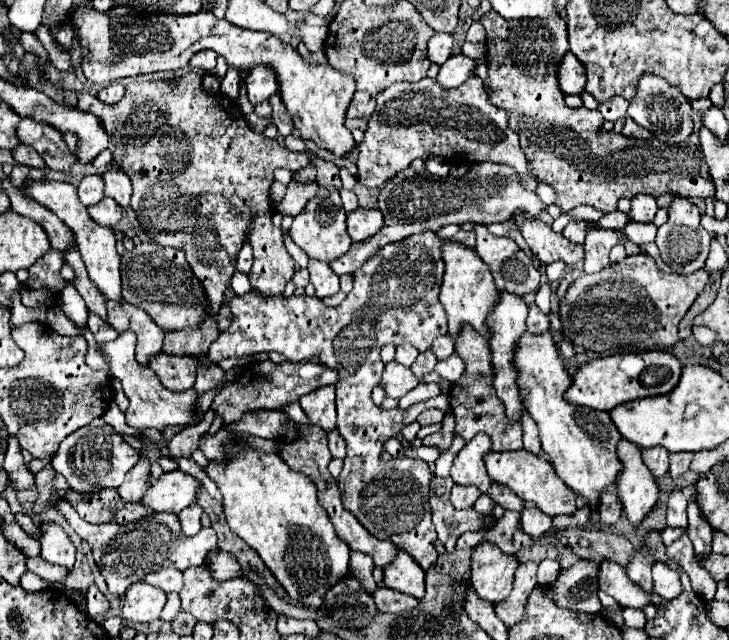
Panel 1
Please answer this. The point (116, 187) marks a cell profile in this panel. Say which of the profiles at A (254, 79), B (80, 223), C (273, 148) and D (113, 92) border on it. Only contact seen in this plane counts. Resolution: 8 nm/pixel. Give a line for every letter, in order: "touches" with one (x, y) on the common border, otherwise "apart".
A: apart
B: apart
C: touches (130, 184)
D: apart

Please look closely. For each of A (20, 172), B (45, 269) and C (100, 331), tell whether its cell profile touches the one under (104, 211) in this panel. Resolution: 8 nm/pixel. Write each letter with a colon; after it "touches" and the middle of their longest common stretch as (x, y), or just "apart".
A: apart
B: apart
C: apart

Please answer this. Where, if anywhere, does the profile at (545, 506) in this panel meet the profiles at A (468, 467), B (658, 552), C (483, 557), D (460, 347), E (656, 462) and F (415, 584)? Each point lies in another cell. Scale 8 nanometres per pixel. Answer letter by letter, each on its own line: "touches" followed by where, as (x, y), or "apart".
A: touches (486, 468)
B: apart
C: apart
D: touches (506, 450)
E: apart
F: apart

